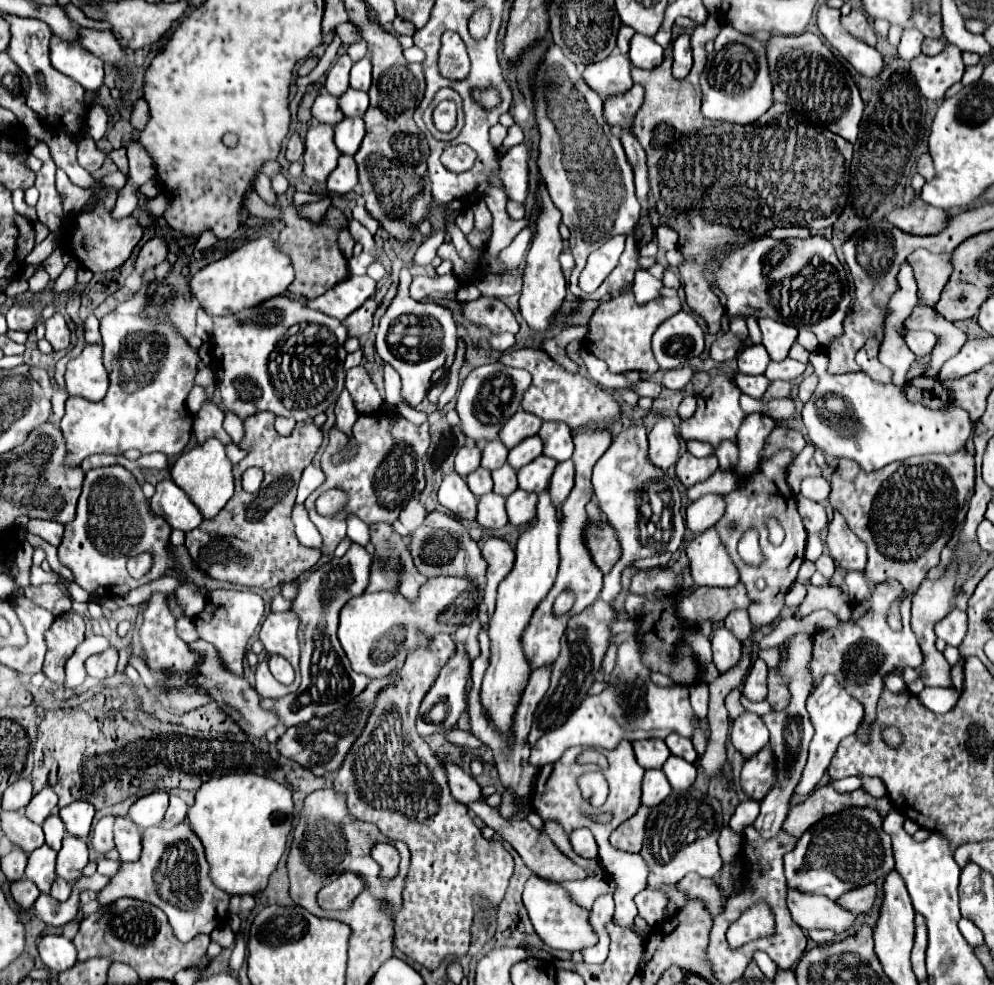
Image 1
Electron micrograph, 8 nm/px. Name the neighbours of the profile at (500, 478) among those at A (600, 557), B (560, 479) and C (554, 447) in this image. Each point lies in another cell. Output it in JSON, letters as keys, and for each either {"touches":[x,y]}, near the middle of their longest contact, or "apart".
{"A":"apart","B":"apart","C":"apart"}

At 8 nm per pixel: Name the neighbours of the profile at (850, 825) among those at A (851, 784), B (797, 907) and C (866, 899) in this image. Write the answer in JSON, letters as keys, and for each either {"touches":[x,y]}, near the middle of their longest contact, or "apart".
{"A":"apart","B":{"touches":[812,893]},"C":{"touches":[855,888]}}

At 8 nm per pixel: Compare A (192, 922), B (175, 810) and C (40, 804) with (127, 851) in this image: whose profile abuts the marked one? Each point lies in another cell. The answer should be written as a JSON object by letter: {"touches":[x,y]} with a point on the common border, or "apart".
{"A":{"touches":[140,852]},"B":"apart","C":"apart"}

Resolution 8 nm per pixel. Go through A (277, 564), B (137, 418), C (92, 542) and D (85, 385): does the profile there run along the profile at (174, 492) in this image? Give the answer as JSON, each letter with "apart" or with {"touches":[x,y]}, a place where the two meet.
{"A":{"touches":[195,527]},"B":"apart","C":{"touches":[159,515]},"D":"apart"}

